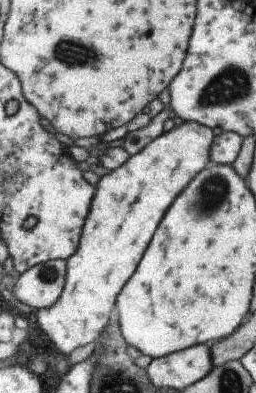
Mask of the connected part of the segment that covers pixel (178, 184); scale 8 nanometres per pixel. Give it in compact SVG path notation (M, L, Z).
M183 121L99 178L77 248L64 260L66 271L61 294L53 306L35 312L37 328L61 354L67 356L87 342L96 343L116 296L133 274L161 217L193 176L210 165L209 147L213 137L209 127Z

